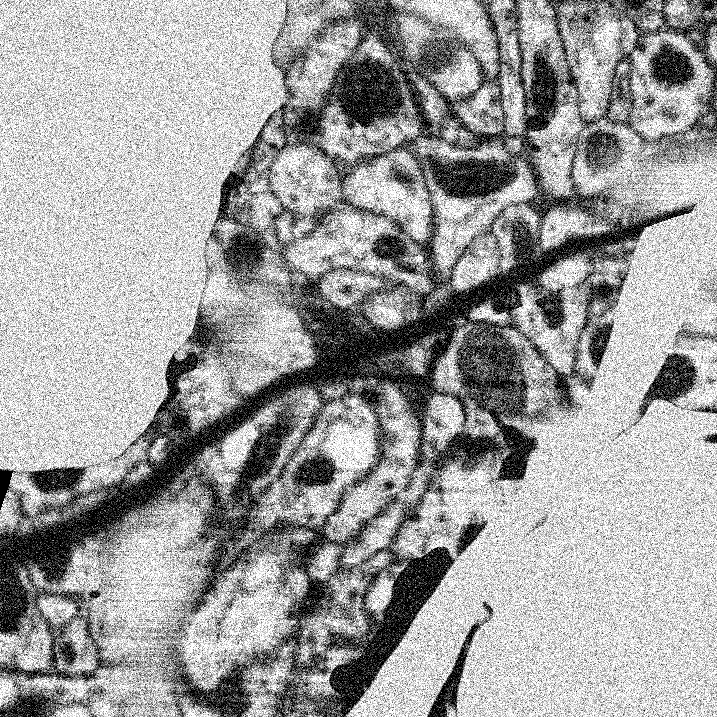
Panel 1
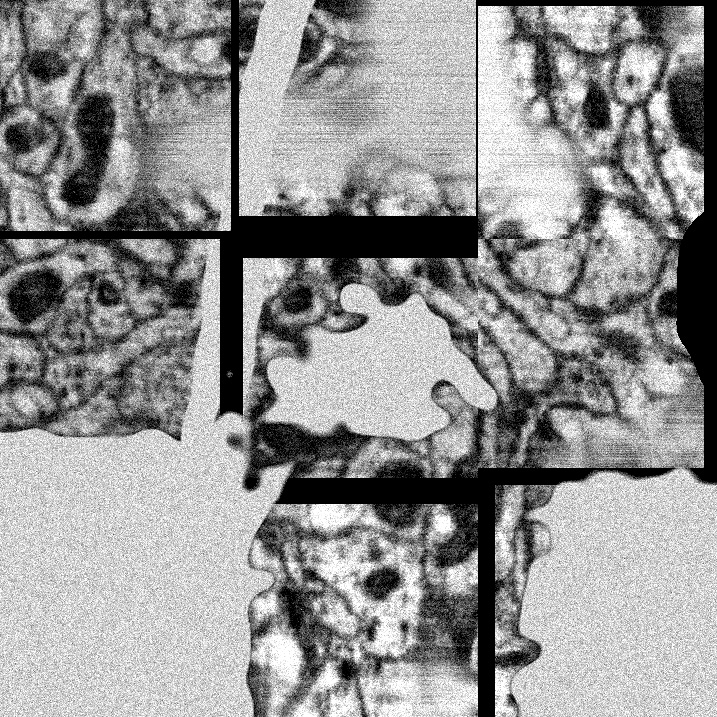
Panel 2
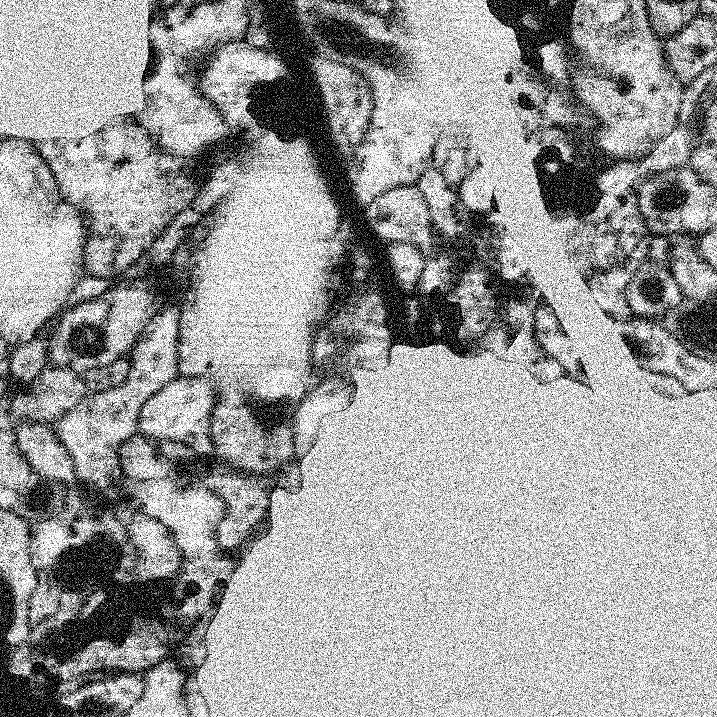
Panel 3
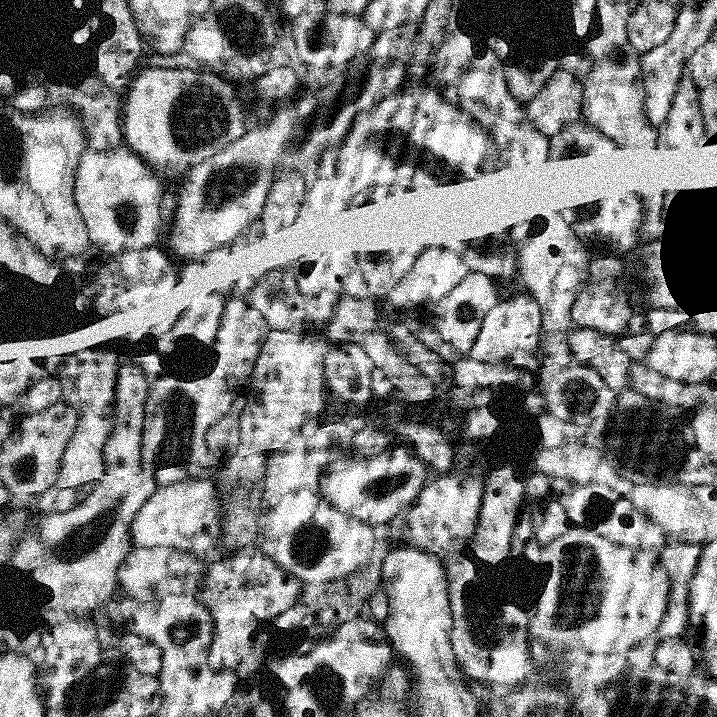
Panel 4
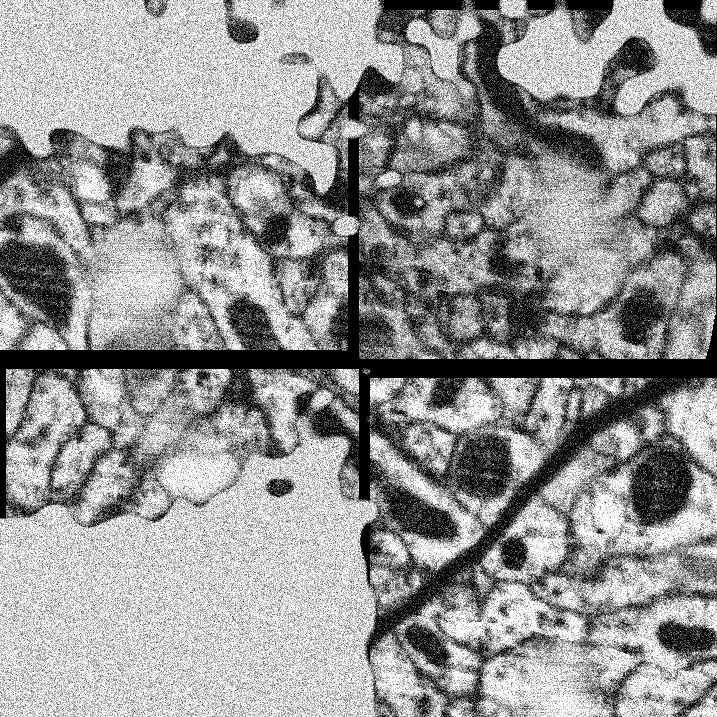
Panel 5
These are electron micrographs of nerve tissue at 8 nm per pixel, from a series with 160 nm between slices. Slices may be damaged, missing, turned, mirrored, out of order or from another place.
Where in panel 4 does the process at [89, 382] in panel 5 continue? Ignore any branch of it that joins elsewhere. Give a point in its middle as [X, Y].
[561, 101]

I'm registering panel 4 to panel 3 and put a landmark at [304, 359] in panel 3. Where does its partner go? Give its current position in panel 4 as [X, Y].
[260, 474]

